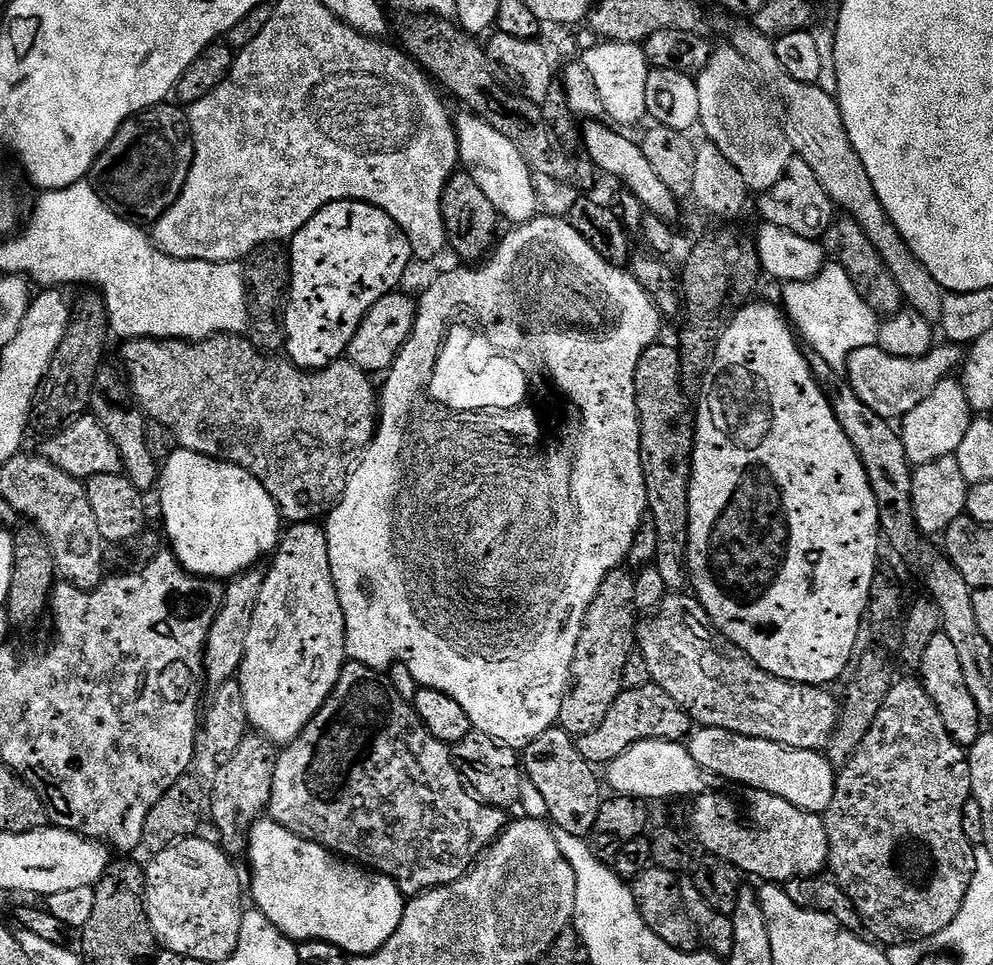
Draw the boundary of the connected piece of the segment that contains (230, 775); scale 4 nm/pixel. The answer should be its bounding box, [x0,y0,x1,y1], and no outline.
[210,734,277,857]

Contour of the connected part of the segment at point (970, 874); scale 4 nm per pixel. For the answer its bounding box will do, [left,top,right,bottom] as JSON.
[822,679,976,946]

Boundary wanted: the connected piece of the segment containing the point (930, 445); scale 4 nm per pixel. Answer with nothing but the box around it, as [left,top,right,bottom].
[899,378,974,466]

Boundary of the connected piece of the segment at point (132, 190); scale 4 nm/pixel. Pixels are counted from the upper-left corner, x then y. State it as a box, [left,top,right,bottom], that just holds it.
[90,102,194,222]

